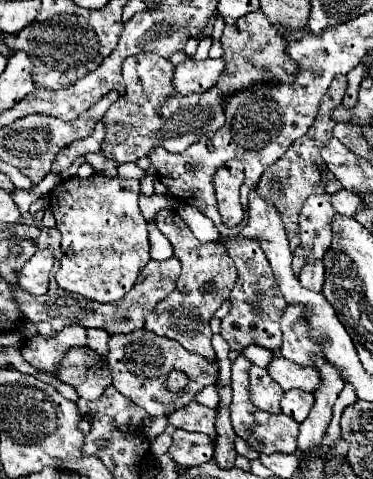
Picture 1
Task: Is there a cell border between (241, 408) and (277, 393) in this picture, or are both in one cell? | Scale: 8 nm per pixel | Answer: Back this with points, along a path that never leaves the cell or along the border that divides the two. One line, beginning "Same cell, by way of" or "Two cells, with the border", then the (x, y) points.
Two cells, with the border (253, 365), (250, 366), (250, 369), (248, 370), (248, 388), (250, 402), (256, 408), (259, 408), (264, 412), (273, 413)

